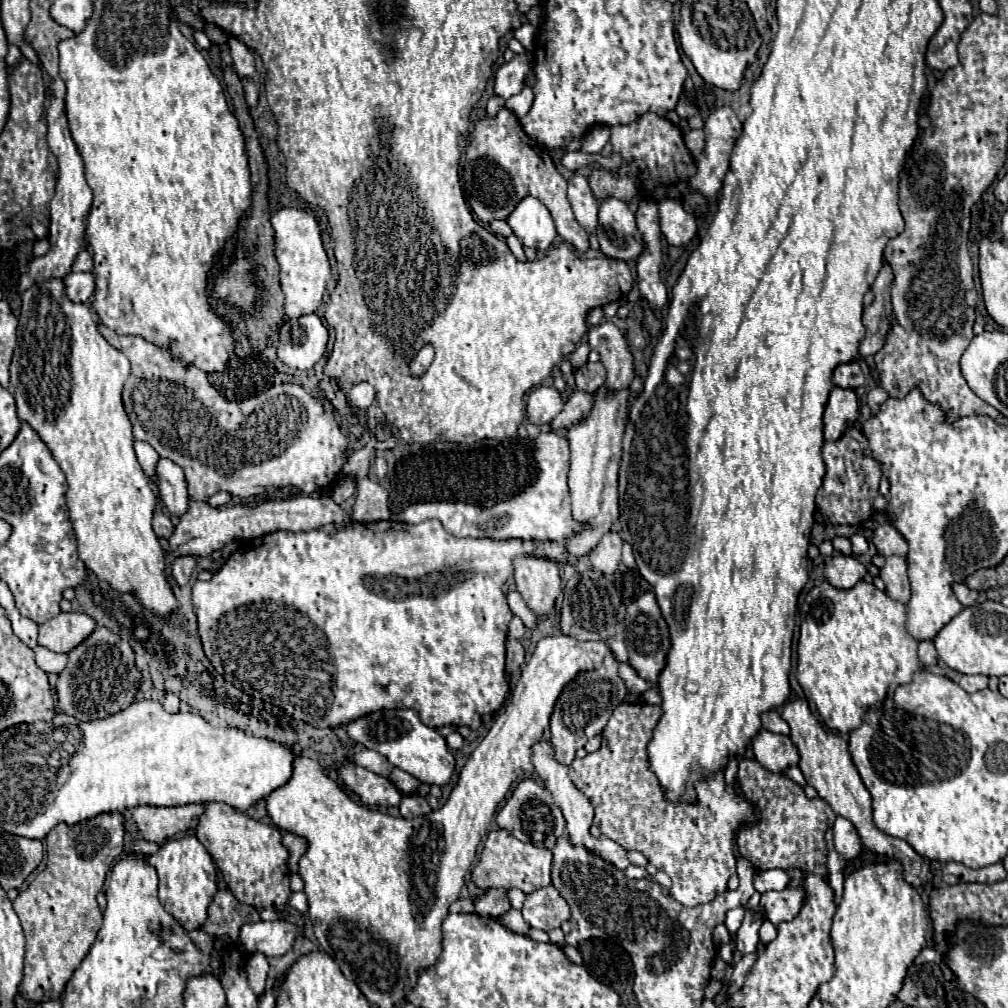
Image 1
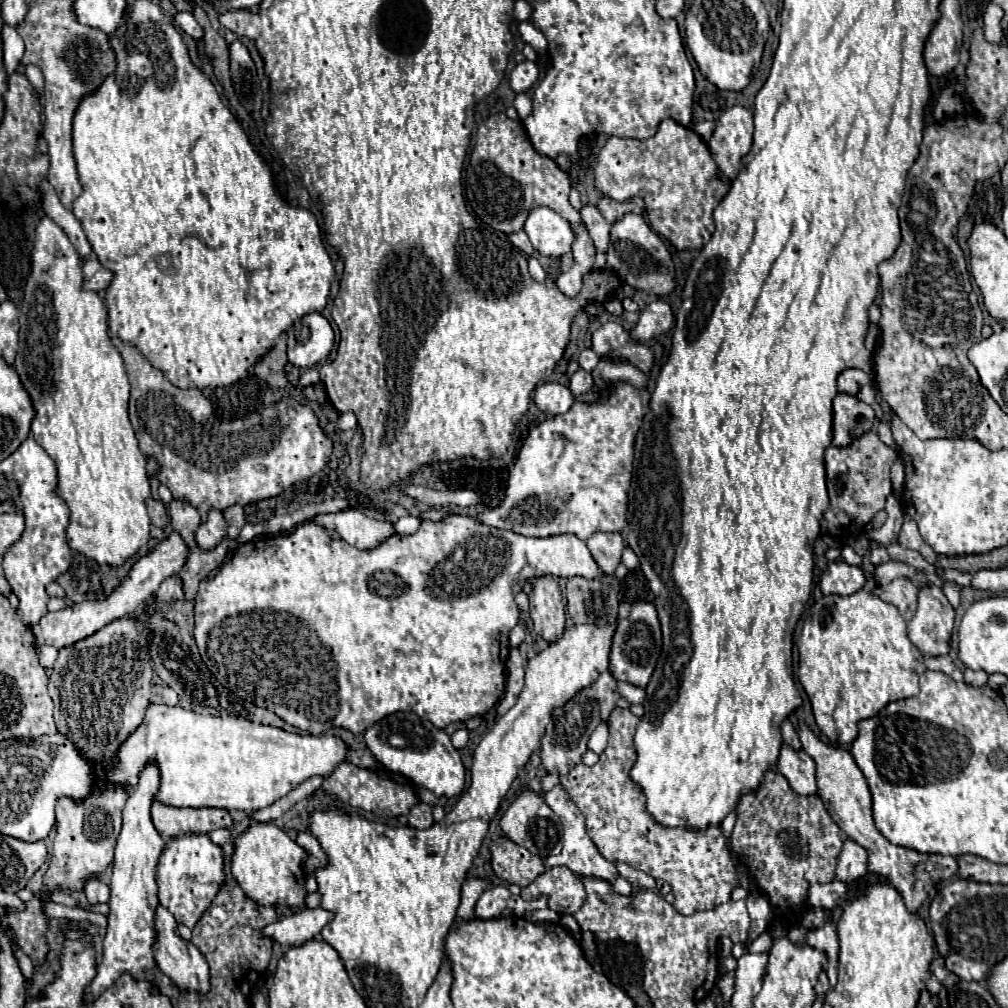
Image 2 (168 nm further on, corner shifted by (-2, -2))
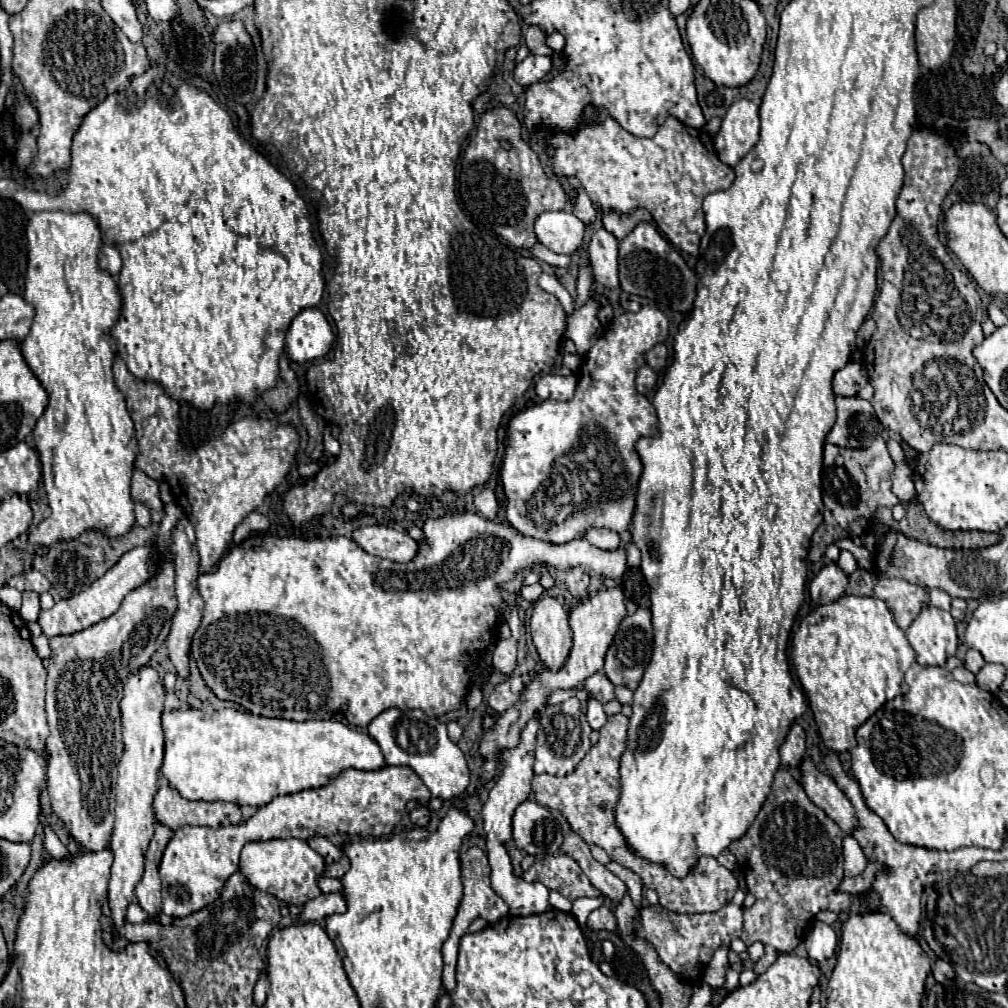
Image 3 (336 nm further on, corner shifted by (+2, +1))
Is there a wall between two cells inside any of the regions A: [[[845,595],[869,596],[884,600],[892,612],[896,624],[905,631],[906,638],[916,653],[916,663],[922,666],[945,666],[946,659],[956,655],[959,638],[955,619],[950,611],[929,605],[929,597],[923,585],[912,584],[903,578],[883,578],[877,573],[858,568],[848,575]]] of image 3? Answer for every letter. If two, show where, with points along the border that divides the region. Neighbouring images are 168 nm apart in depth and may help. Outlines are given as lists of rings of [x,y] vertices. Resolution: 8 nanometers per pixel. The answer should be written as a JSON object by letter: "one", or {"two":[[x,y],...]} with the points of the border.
{"A":{"two":[[928,605],[915,616],[906,630]]}}

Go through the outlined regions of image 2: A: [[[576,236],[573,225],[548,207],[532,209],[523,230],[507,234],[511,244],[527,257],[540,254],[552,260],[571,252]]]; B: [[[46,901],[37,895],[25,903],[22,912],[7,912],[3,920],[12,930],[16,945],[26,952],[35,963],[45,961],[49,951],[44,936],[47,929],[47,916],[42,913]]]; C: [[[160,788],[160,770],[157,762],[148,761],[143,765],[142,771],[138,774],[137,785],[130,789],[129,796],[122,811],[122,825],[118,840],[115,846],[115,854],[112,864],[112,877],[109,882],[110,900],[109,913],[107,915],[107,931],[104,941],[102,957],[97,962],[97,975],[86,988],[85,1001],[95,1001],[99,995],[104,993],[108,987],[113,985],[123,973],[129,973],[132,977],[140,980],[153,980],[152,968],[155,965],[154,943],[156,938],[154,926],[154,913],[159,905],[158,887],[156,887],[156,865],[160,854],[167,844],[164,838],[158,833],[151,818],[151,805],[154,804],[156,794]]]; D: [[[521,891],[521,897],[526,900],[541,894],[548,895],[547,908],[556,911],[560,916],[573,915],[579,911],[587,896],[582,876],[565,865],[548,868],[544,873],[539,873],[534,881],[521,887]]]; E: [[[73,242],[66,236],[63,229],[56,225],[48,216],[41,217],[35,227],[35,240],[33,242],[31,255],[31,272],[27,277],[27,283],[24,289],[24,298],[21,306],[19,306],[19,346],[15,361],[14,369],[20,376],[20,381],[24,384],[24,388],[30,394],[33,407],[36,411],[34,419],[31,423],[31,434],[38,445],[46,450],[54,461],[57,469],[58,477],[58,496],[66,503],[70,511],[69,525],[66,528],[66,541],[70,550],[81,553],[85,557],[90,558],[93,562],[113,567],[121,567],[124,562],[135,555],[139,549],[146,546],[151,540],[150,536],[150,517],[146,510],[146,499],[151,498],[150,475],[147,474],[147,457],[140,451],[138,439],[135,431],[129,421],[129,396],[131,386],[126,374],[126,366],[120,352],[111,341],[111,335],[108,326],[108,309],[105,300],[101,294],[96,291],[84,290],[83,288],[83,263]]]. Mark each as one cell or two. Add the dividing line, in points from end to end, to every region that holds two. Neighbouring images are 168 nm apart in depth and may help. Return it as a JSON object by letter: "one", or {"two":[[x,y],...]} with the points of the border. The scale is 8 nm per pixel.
{"A":{"two":[[523,230],[531,242],[537,253]]},"B":"one","C":"one","D":"one","E":"one"}

